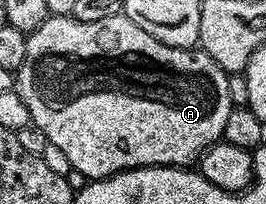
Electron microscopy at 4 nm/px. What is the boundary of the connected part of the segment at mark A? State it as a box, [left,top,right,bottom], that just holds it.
[17,16,233,179]

